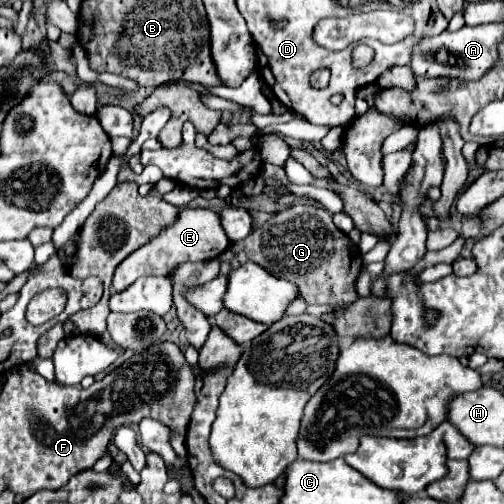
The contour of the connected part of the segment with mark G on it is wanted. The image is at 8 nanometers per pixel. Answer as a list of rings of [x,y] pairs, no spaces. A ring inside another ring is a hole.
[[[289,206],[239,242],[239,250],[245,250],[249,260],[275,278],[297,284],[307,304],[345,306],[357,298],[355,280],[363,268],[359,250],[349,236],[333,224],[333,216],[321,206]]]

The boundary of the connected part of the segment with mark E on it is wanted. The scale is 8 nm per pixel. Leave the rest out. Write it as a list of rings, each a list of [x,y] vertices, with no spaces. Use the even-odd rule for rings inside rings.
[[[183,208],[179,210],[179,216],[173,224],[165,226],[161,234],[157,234],[153,240],[131,252],[115,270],[113,276],[113,288],[123,290],[131,286],[141,276],[171,276],[173,270],[177,270],[185,262],[201,262],[209,258],[217,258],[221,252],[225,252],[229,246],[229,240],[219,228],[219,218],[213,210],[203,208]]]

